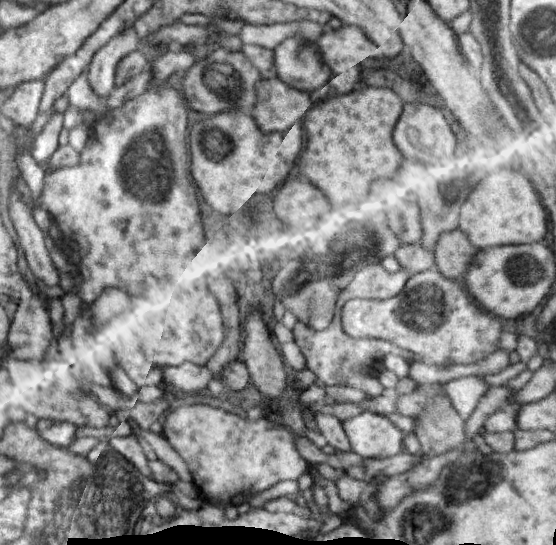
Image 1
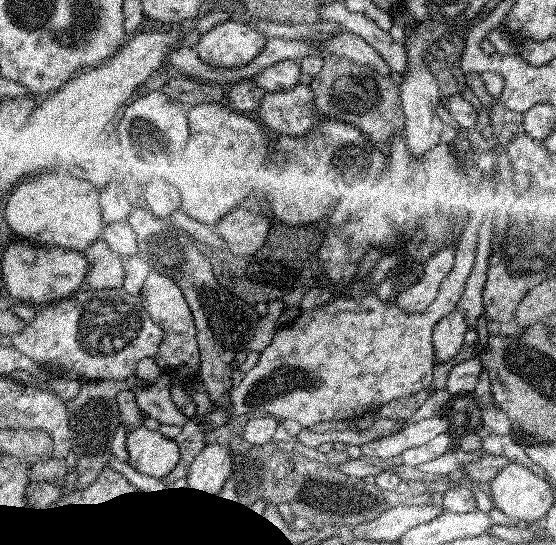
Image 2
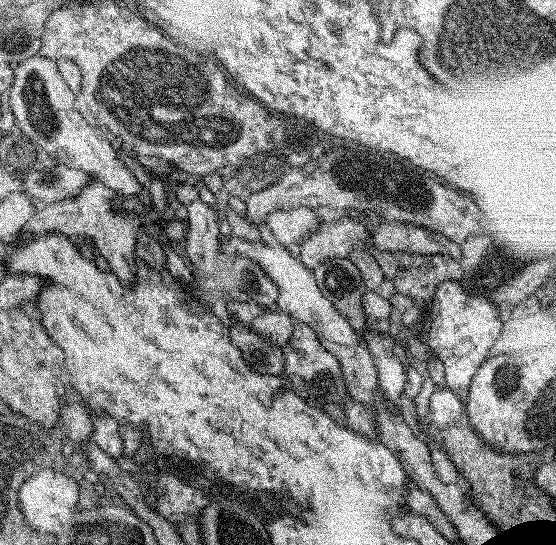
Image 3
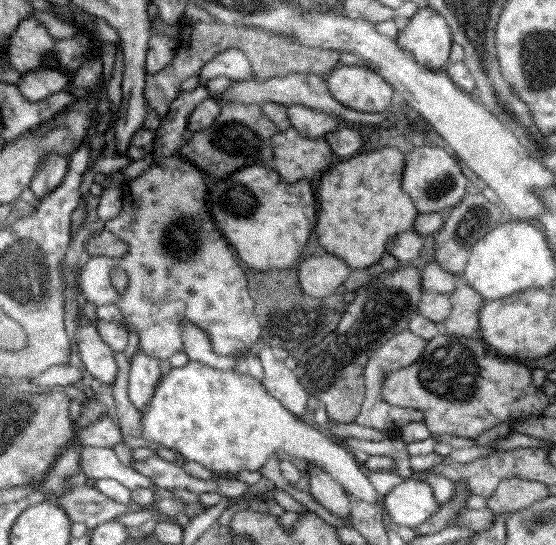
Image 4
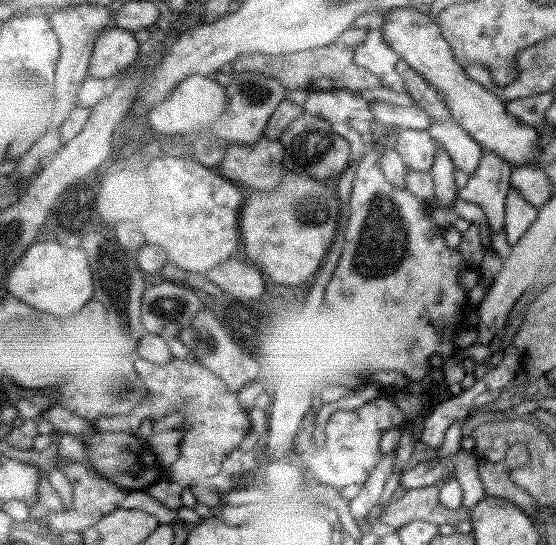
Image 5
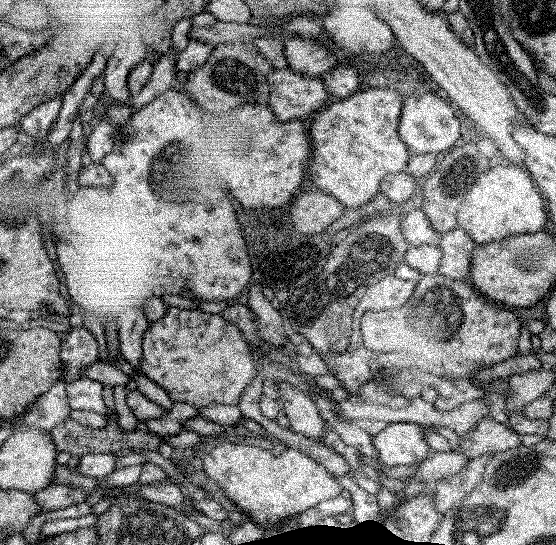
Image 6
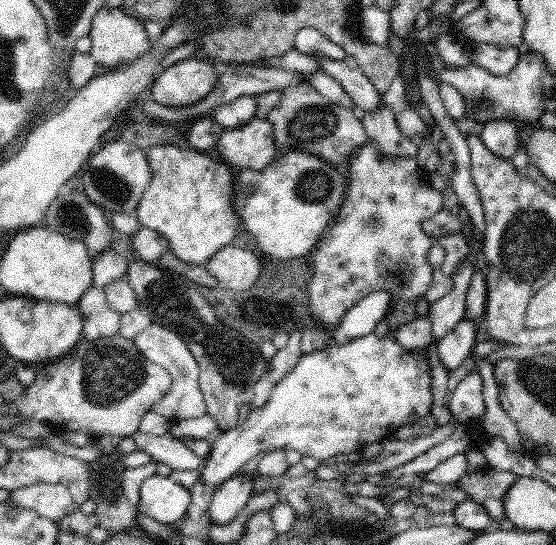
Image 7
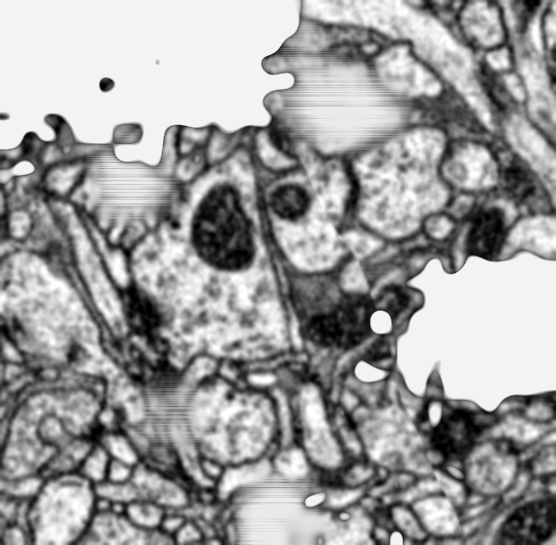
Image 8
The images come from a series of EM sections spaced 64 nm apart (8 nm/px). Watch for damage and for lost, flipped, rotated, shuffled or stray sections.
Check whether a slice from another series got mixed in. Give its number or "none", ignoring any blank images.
3

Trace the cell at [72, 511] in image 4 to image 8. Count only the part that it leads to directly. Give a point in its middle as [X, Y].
[148, 485]

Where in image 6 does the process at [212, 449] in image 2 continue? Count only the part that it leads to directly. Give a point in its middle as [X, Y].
[301, 410]

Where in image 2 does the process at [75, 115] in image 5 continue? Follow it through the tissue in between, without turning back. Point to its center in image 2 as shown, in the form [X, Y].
[131, 13]

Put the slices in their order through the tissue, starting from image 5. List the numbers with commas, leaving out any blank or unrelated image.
5, 8, 1, 6, 4, 7, 2

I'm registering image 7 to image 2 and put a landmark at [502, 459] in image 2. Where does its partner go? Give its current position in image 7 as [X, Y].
[516, 474]

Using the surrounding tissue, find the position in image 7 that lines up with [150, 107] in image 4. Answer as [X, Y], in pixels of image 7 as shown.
[392, 86]

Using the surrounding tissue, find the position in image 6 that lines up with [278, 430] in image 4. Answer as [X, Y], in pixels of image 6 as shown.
[262, 370]

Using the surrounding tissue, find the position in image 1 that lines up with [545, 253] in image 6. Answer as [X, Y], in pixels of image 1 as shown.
[537, 267]

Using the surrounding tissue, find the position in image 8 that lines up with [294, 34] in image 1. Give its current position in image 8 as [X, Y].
[343, 58]

